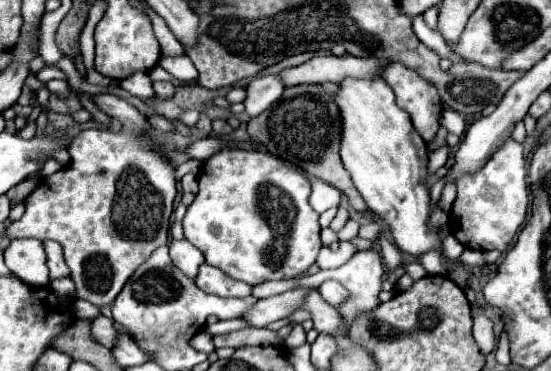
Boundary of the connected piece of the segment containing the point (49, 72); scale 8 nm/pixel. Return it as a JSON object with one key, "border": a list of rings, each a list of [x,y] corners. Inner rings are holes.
{"border":[[[44,67],[40,73],[36,73],[36,77],[40,79],[40,81],[50,81],[50,79],[64,79],[64,81],[68,81],[68,77],[66,77],[66,73],[64,71],[60,71],[58,67]]]}

